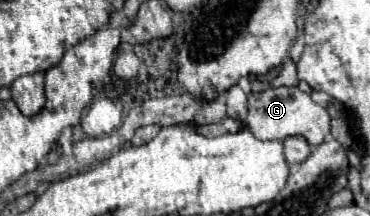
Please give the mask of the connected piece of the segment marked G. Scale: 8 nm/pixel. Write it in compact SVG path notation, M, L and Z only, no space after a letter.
M268 88L264 92L248 92L248 114L244 122L234 118L224 118L220 124L208 124L198 128L204 136L220 136L220 134L234 134L236 130L248 128L260 140L284 140L288 136L300 136L310 146L318 146L324 142L324 136L330 132L330 116L328 112L318 106L310 94L298 88Z

